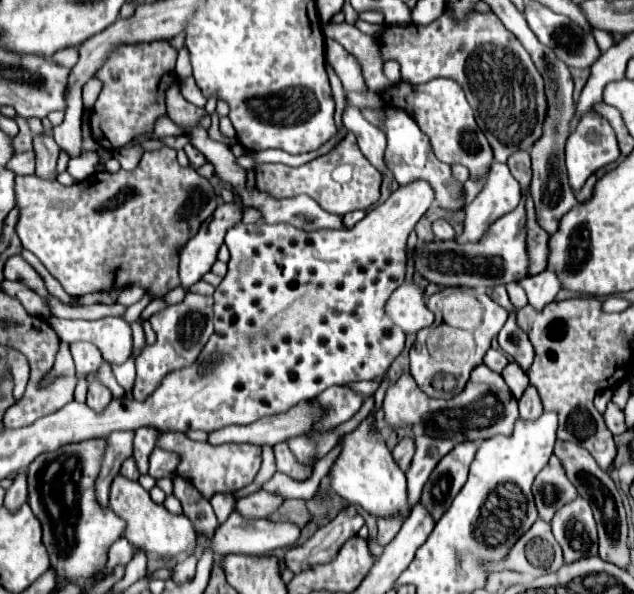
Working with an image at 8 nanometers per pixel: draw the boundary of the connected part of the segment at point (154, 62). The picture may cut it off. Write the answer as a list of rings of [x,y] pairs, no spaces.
[[[166,40],[136,44],[136,46],[120,46],[108,62],[96,72],[102,80],[100,98],[94,104],[90,116],[90,128],[94,140],[106,150],[118,150],[126,146],[140,132],[152,132],[152,126],[158,116],[166,114],[164,92],[172,80],[176,64],[176,50]]]

